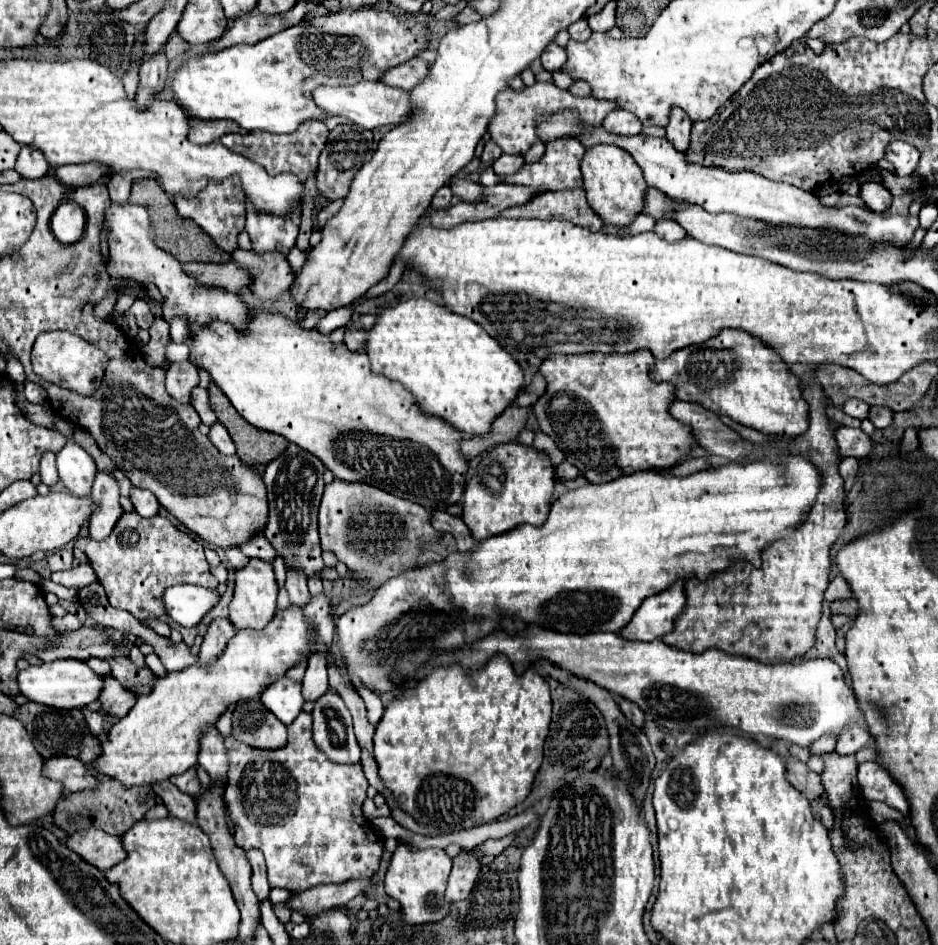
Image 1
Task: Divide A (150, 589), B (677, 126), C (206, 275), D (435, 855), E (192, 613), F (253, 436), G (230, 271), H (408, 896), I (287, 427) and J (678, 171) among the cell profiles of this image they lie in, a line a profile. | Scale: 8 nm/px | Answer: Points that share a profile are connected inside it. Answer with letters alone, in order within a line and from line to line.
A
B
C G
D H
E
F
I
J

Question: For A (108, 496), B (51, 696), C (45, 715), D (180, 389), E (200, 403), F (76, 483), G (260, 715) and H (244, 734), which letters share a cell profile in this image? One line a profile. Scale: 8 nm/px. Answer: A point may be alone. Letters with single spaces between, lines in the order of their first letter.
A
B
C
D
E
F
G H

